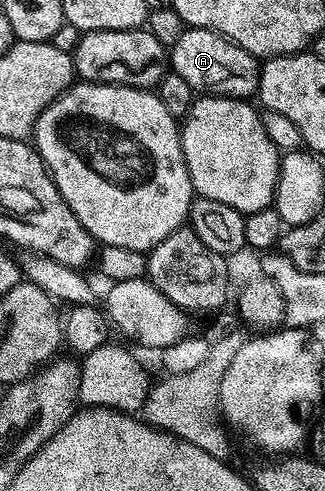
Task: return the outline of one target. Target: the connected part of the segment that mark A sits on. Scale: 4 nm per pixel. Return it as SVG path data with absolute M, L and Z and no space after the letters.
M187 28L183 32L183 36L179 36L179 44L175 44L171 48L172 73L183 76L183 80L187 80L187 84L191 84L191 88L195 92L200 92L205 96L240 98L242 100L252 99L259 88L261 68L262 63L254 54L249 54L243 48L239 48L239 44L227 40L222 34L217 34L213 30Z

